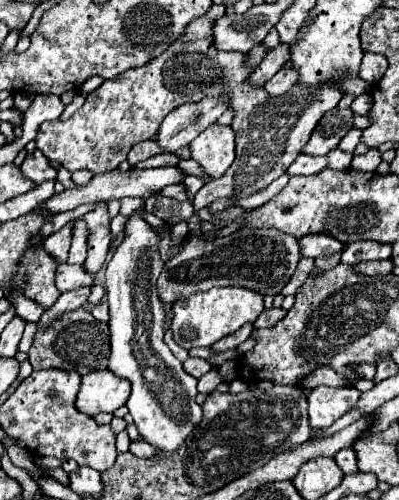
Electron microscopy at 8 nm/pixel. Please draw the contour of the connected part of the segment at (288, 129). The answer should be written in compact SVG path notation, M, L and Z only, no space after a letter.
M207 17L197 19L195 23L191 23L191 27L187 27L187 35L183 35L183 39L177 39L163 55L155 57L151 63L147 63L143 67L125 71L117 79L105 81L99 89L95 89L93 93L87 95L85 105L79 111L75 111L67 121L61 121L61 119L45 121L39 125L37 137L35 137L37 149L47 159L61 163L69 173L79 171L79 169L87 169L91 173L107 173L107 171L115 171L127 159L127 153L131 151L133 145L137 145L139 141L145 141L145 139L153 139L159 131L159 125L167 117L167 113L173 111L175 107L189 103L189 101L201 101L203 97L219 97L219 95L229 93L229 109L233 109L231 129L235 131L237 157L235 157L235 163L229 167L229 171L221 179L207 181L197 191L197 195L193 199L193 215L189 219L189 233L197 235L201 239L209 239L209 241L215 239L215 235L205 233L201 229L203 219L197 215L199 209L211 205L219 197L235 197L235 199L249 197L249 195L269 187L271 181L275 181L279 175L283 175L289 169L289 165L295 161L295 157L301 153L303 145L309 141L311 131L315 129L317 121L329 109L335 109L337 103L341 101L343 81L345 81L345 75L339 75L337 79L325 81L317 89L295 85L285 95L271 97L271 95L267 95L267 91L263 87L251 85L253 69L247 65L245 53L219 51L213 47L213 25L215 25L213 19L207 19Z

